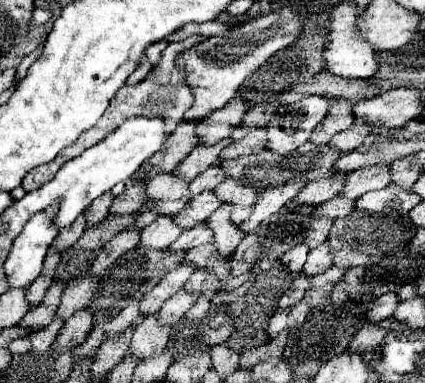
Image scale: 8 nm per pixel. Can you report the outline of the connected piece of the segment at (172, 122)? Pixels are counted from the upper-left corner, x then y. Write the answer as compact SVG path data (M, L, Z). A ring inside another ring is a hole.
M189 37L189 39L179 41L179 43L169 43L169 45L165 47L165 51L161 53L161 61L159 61L155 67L151 67L151 71L147 73L147 77L145 77L141 83L133 85L133 87L123 85L123 87L117 91L117 97L113 97L113 101L109 103L109 107L107 107L107 111L103 113L103 117L97 121L97 125L93 125L89 131L85 131L73 145L69 145L67 149L63 149L49 165L39 165L39 167L33 169L29 175L25 175L25 181L21 183L23 189L25 189L25 191L35 191L37 187L41 187L41 185L45 185L47 181L51 181L63 163L67 163L69 159L81 155L87 147L93 147L95 143L103 141L109 133L113 133L113 129L119 129L119 125L125 123L129 117L165 117L167 129L169 129L169 133L171 133L171 131L183 121L185 111L187 111L187 109L191 107L191 103L193 103L193 93L191 93L191 89L185 85L185 81L183 81L183 77L181 77L181 73L179 73L179 69L177 69L177 65L175 65L175 59L177 59L177 55L179 55L181 51L193 47L193 45L199 43L201 39L203 39L203 37Z

